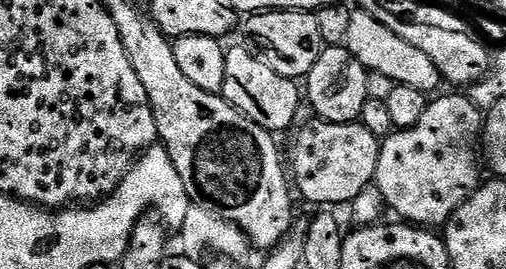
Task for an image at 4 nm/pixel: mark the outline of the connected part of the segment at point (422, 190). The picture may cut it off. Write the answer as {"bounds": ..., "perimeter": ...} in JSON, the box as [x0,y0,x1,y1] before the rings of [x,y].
{"bounds":[374,95,485,226],"perimeter":[[[467,95],[440,96],[426,106],[426,114],[409,128],[394,130],[383,137],[378,154],[378,170],[374,186],[384,198],[385,205],[397,212],[401,221],[413,226],[443,226],[480,189],[482,168],[482,133],[485,113]]]}

